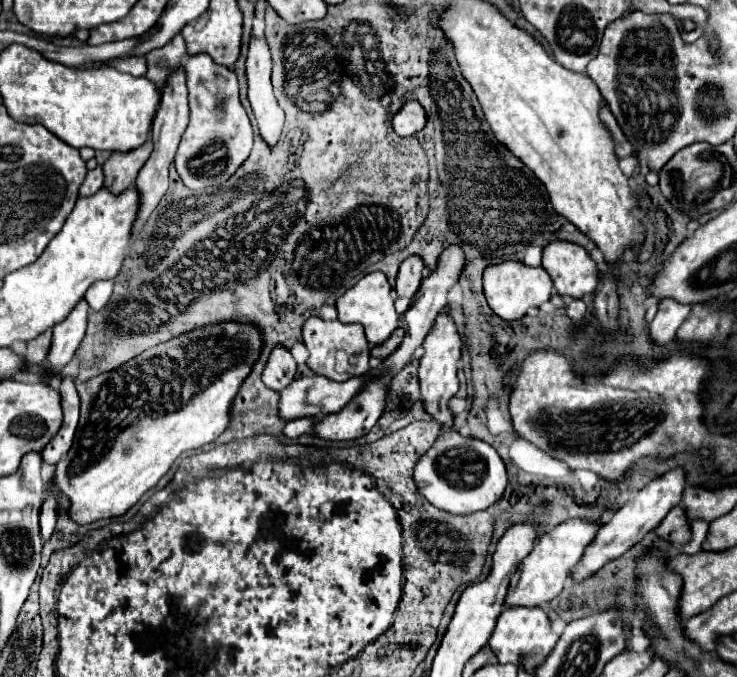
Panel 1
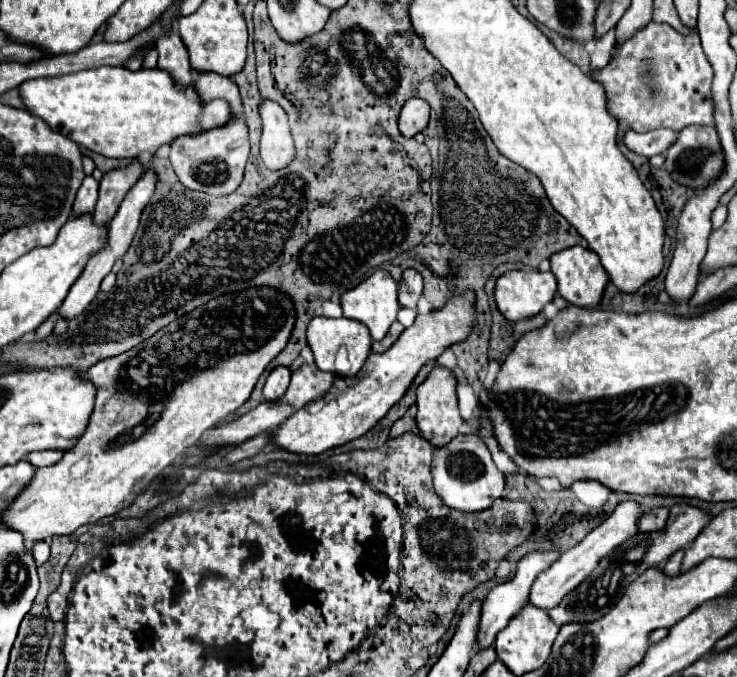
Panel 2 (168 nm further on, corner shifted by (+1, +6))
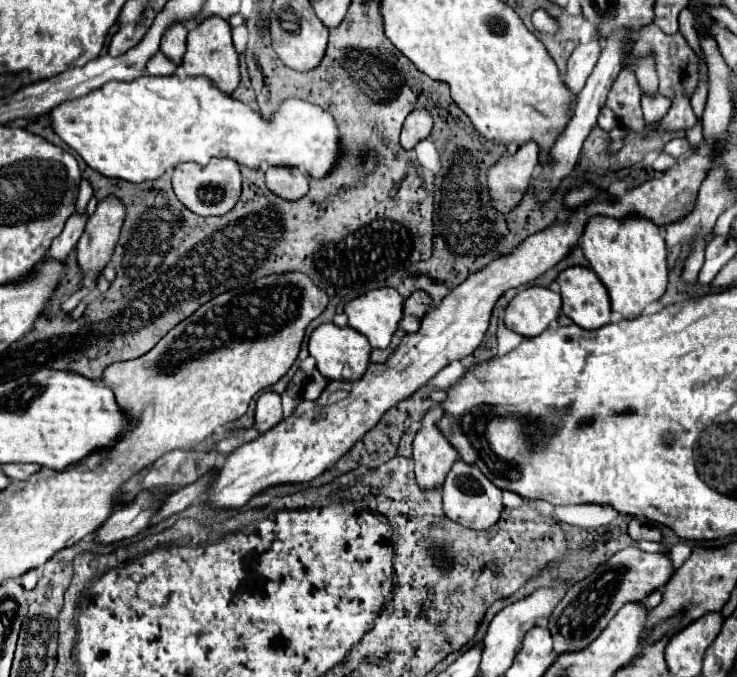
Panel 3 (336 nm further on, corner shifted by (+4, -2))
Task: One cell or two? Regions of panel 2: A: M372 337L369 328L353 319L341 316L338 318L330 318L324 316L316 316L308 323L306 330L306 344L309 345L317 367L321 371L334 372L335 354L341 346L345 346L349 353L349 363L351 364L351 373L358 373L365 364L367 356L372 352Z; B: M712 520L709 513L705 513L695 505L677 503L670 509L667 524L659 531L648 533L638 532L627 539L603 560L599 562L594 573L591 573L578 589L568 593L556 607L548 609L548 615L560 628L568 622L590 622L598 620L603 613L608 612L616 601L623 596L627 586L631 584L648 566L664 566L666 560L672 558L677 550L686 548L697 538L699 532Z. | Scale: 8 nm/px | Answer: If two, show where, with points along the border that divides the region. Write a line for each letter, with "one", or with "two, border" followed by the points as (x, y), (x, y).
A: one
B: one

